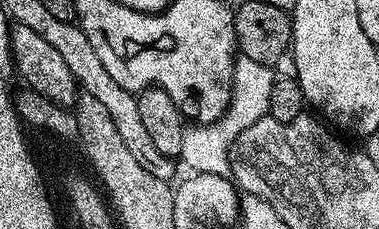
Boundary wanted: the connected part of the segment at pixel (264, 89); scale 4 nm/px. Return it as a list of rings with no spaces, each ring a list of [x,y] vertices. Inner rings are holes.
[[[238,55],[233,62],[233,97],[223,115],[213,124],[201,127],[189,126],[185,129],[185,147],[197,156],[189,160],[194,173],[229,172],[231,149],[234,147],[237,135],[247,126],[255,126],[264,116],[269,115],[269,103],[271,102],[271,90],[275,81],[274,69],[268,64],[254,62],[251,58]]]

